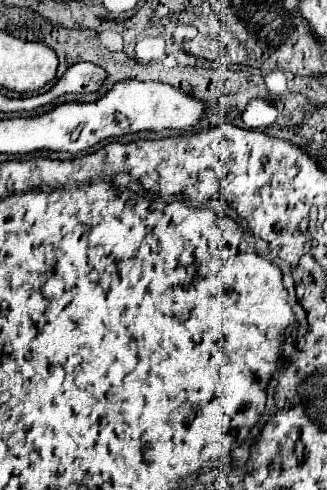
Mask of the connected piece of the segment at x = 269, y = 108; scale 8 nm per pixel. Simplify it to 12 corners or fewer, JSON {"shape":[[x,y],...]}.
{"shape":[[268,99],[248,103],[242,119],[248,129],[272,125],[278,111]]}

